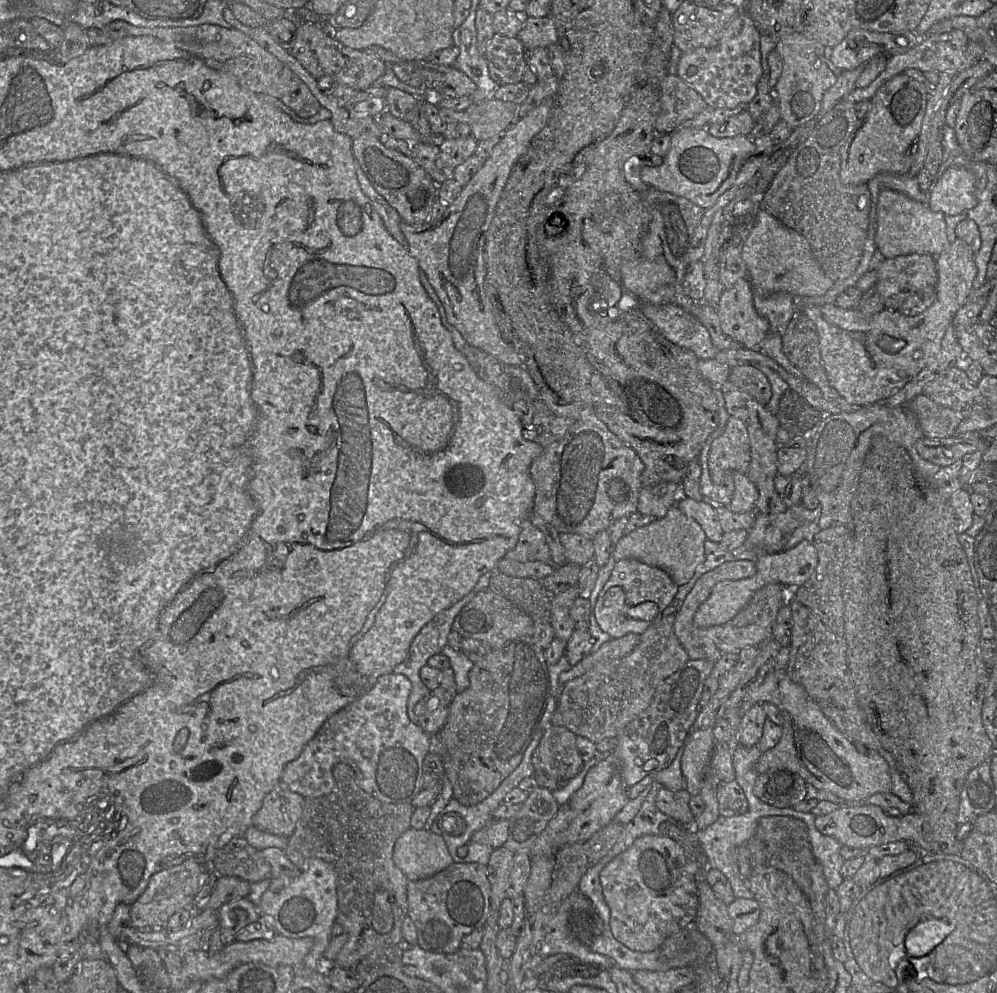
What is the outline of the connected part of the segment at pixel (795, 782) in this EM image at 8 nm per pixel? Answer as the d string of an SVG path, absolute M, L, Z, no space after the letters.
M772 768L758 774L753 792L761 801L776 808L793 808L807 795L805 780L787 768Z

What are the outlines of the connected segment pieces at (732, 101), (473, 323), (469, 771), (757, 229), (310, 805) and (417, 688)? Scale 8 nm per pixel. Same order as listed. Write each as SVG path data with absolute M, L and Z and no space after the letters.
M739 7L716 46L681 54L677 68L678 77L691 86L711 108L744 109L755 96L757 83L762 75L761 34L746 9Z
M544 102L510 125L501 135L490 156L462 187L458 197L447 206L439 220L424 224L400 223L407 249L416 258L419 269L426 274L445 310L448 323L461 333L467 344L510 366L522 365L522 359L513 345L502 338L492 304L486 294L484 245L511 169L528 149L533 138L545 127L550 111L551 102Z
M523 636L514 639L501 648L492 649L487 655L474 663L469 672L469 686L462 692L456 693L449 706L448 716L445 724L438 733L439 740L444 747L444 778L452 786L453 798L465 806L472 806L480 803L500 785L500 783L520 764L523 755L532 742L537 732L543 734L551 725L551 719L557 707L555 698L551 695L547 663L545 660L544 649L535 643L532 636Z
M761 209L754 215L754 224L743 244L741 257L745 278L755 294L787 293L793 298L823 296L834 285L814 258L807 239Z
M338 763L332 769L333 777L335 780L335 788L327 795L316 798L304 798L304 805L301 816L296 824L295 831L288 840L287 847L285 848L285 854L290 861L300 870L304 869L311 858L319 858L324 860L333 866L336 872L337 886L337 916L335 922L339 923L347 933L347 941L335 957L332 963L324 963L324 965L336 965L343 968L351 968L352 965L359 959L371 954L377 949L387 948L389 946L397 945L402 939L402 923L407 916L407 884L409 879L404 873L396 867L393 862L393 848L396 840L410 827L410 819L413 814L414 807L411 803L384 803L377 798L374 798L370 794L363 791L355 780L353 769L345 764Z
M487 572L483 574L468 594L462 597L451 607L438 613L427 624L425 624L419 631L419 633L415 636L415 638L412 640L405 659L394 668L394 673L404 675L411 683L411 692L407 700L407 716L413 724L418 724L417 717L414 713L415 705L430 692L430 690L422 683L419 677L420 669L427 664L427 660L431 656L442 652L442 649L448 644L447 637L448 634L451 632L451 627L455 617L461 611L461 609L474 598L474 596L479 591L489 586L489 580L494 574L495 572Z

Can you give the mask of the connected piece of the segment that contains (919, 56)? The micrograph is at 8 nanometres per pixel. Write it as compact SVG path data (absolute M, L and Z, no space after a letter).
M961 30L928 35L920 38L919 43L905 53L889 56L885 69L864 88L856 88L841 101L860 102L870 100L877 90L893 77L903 74L907 69L918 69L923 72L936 71L938 73L958 74L972 67L978 60L968 52L968 36Z

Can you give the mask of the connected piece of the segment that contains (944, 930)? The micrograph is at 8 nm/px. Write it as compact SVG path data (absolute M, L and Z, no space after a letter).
M923 920L906 934L905 951L912 957L922 957L939 945L950 931L951 925L946 920Z

